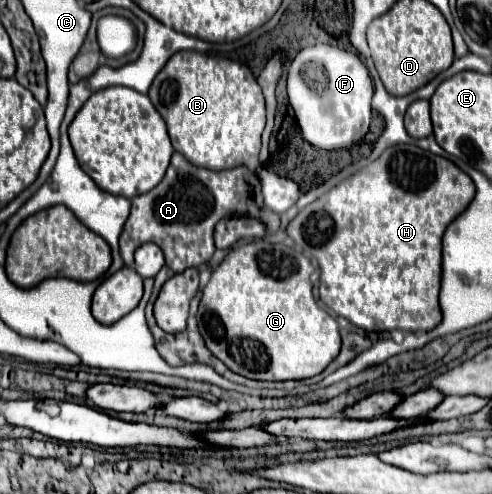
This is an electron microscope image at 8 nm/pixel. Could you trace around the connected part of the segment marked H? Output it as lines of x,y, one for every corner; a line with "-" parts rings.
394,145
388,147
376,161
372,161
368,167
360,169
358,173
354,173
352,177
344,179
340,185
336,185
334,189
330,189
322,199
318,199
314,205
304,207
294,221
288,225
286,233
290,235
290,239
300,247
310,251
320,265
320,299
326,307
330,307
338,317
346,317
350,319
356,327
364,329
364,331
394,331
394,329
402,329
402,331
428,331
434,329
440,321
442,321
442,313
440,313
440,303
438,303
438,293
440,293
440,277
442,277
442,235
446,231
446,227
470,205
470,201
476,195
476,187
472,183
472,179
460,169
456,167
452,161
438,157
430,151
424,151
416,145

